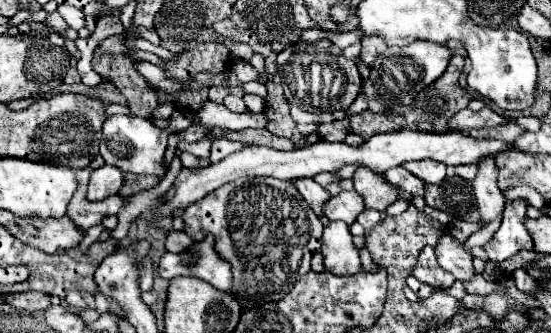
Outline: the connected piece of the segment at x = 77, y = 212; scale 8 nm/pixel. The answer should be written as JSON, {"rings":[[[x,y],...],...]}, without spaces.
{"rings":[[[82,169],[76,171],[76,181],[78,181],[78,189],[76,195],[72,197],[72,201],[68,203],[68,211],[66,215],[70,217],[70,221],[86,231],[92,225],[100,225],[104,215],[116,215],[118,209],[126,203],[124,197],[118,195],[118,199],[104,199],[104,201],[88,201],[86,199],[86,185],[88,185],[88,177],[91,175],[91,169]]]}

